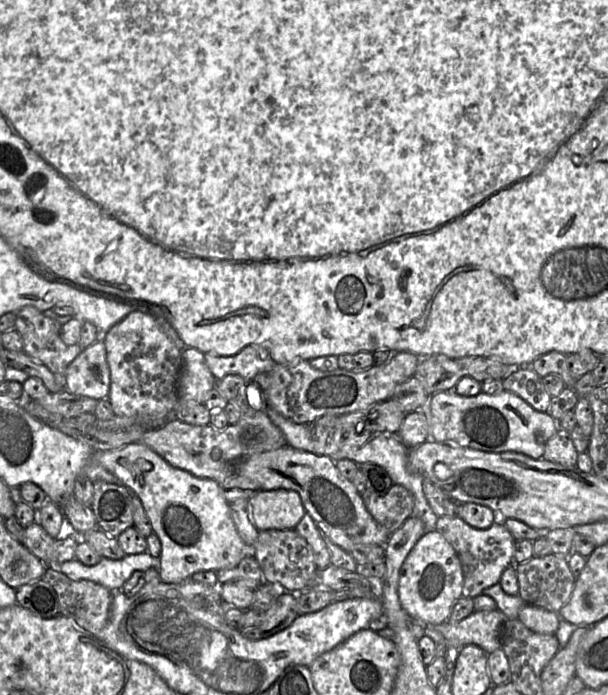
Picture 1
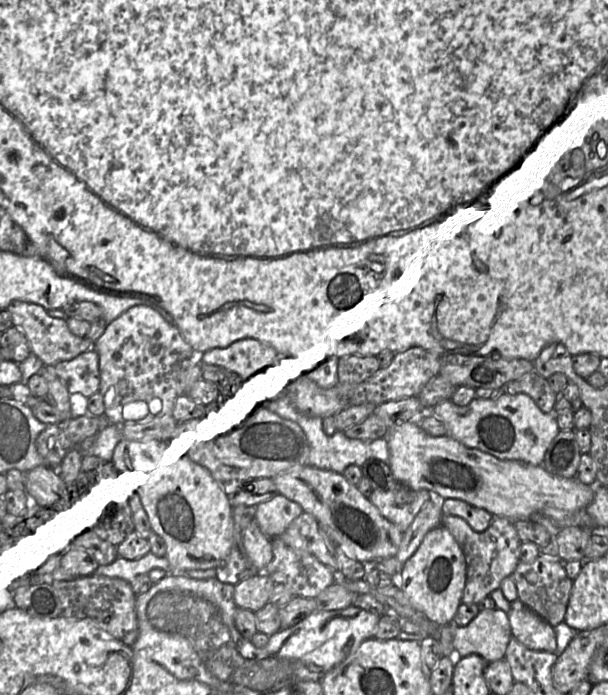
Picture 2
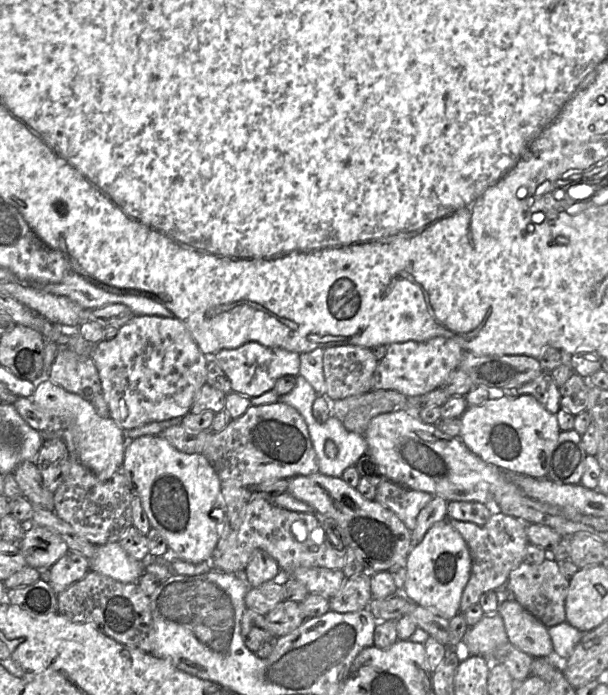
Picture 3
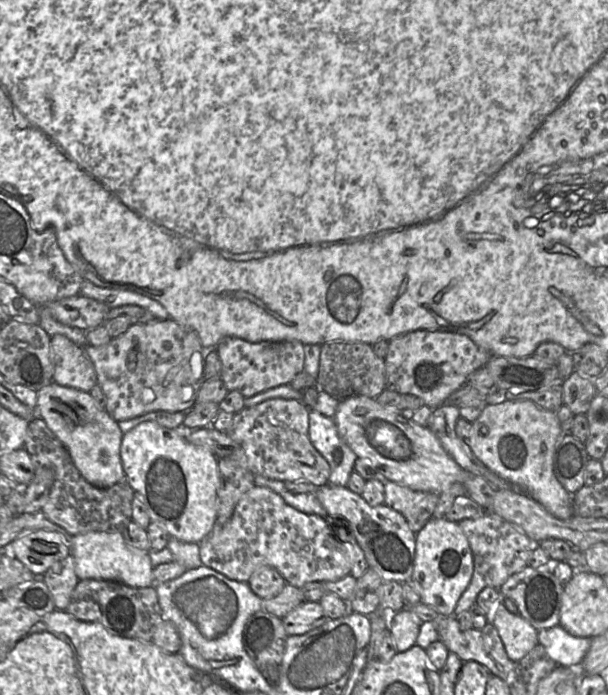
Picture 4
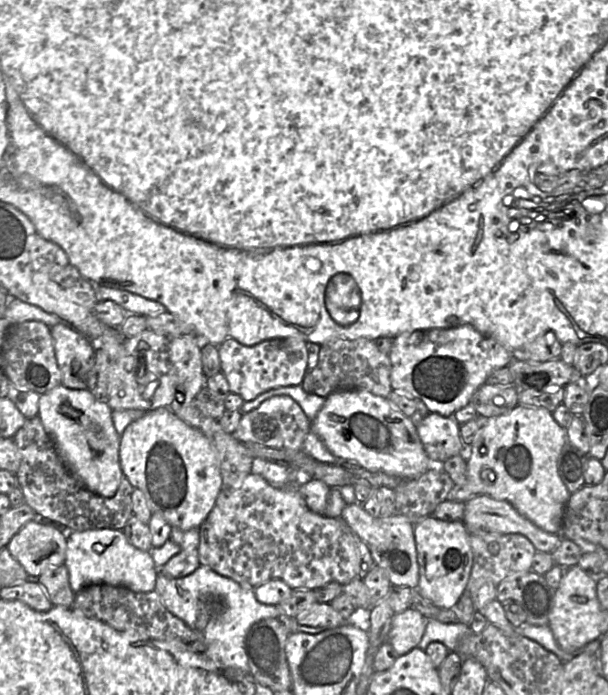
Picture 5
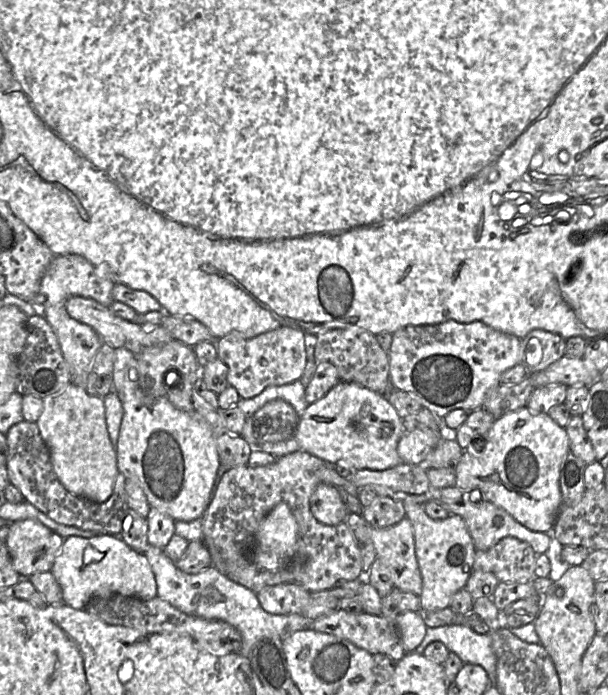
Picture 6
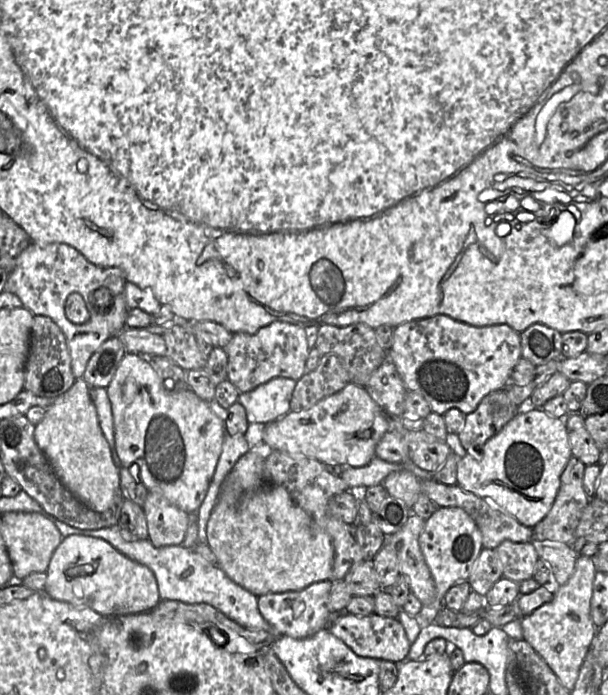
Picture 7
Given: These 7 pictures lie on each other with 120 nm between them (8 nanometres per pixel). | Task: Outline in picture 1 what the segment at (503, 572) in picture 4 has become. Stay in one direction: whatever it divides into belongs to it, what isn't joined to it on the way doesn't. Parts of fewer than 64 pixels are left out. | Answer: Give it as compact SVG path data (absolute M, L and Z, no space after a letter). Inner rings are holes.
M458 516L438 517L436 531L450 543L462 567L462 596L475 598L483 590L499 583L503 571L513 564L515 538L504 524L493 523L487 529L476 529Z

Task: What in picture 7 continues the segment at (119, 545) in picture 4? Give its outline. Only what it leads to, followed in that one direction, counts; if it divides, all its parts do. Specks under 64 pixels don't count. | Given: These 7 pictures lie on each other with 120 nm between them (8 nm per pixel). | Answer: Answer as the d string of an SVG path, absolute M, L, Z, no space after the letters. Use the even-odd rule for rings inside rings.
M70 535L54 551L45 591L51 598L79 608L90 608L103 616L147 612L161 601L153 572L115 549L103 539Z

